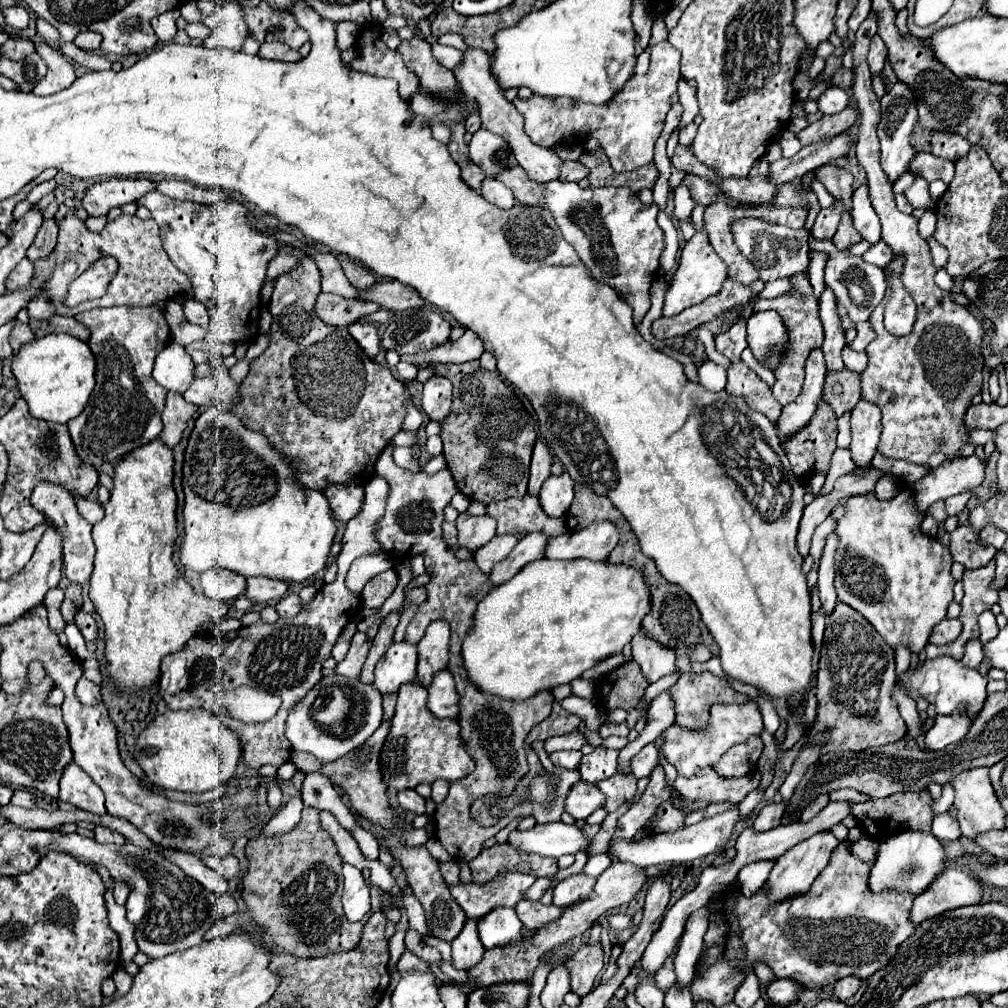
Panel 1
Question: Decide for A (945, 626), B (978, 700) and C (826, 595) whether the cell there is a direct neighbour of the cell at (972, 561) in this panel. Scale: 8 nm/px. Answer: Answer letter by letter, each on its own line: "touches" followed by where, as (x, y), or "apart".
A: apart
B: apart
C: apart

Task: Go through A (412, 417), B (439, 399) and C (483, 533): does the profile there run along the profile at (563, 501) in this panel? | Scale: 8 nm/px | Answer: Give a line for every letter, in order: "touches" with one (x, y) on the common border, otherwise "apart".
A: apart
B: apart
C: apart

